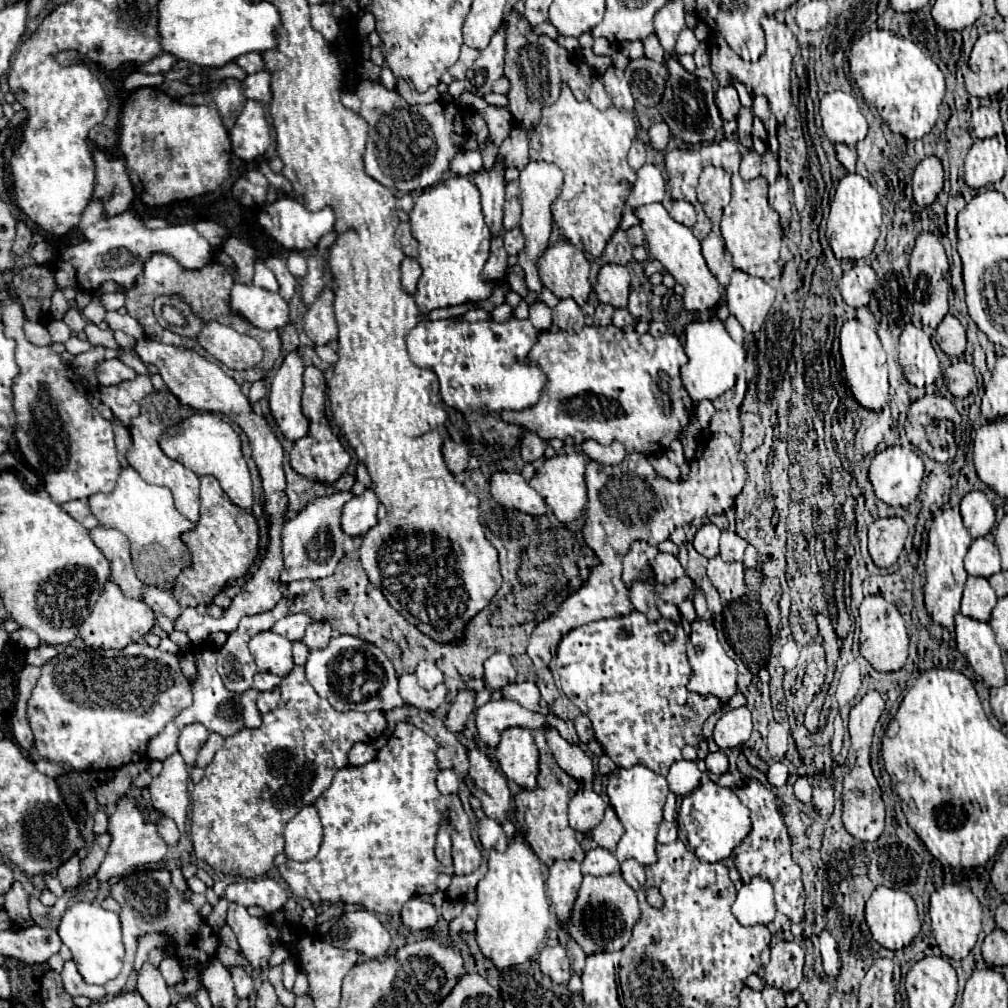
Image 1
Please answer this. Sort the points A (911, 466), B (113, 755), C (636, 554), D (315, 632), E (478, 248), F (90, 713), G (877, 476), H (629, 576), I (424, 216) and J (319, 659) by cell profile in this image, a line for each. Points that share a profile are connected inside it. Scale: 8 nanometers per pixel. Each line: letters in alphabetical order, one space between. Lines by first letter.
A G
B F
C H
D
E I
J

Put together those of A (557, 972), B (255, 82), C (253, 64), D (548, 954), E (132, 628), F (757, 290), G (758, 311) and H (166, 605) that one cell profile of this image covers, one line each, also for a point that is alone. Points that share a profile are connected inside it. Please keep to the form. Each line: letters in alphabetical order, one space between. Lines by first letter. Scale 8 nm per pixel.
A D
B
C
E
F G
H

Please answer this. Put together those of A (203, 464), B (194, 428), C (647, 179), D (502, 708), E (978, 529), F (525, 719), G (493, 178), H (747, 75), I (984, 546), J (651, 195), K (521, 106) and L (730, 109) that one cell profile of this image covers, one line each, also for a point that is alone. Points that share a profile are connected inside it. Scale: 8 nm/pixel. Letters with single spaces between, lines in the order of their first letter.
A B
C J
D F
E
G
H
I
K
L

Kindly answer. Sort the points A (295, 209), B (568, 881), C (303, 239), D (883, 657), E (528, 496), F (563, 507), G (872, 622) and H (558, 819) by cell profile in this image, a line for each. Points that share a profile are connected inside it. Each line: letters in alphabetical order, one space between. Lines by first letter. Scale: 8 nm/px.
A C
B
D G
E
F
H

